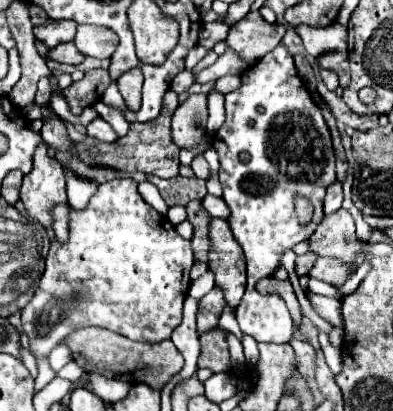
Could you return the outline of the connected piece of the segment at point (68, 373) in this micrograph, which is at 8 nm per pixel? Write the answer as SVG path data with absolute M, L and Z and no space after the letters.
M74 360L68 362L60 372L58 372L60 378L68 378L68 380L78 380L80 376L84 376L84 368L80 368Z

